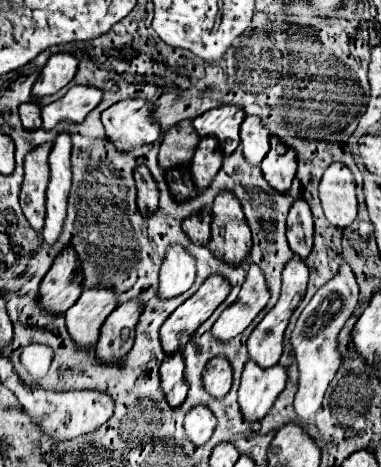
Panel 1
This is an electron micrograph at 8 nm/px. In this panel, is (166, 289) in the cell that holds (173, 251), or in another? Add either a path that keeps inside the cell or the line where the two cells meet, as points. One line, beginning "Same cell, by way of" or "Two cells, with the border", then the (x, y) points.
Same cell, by way of (174, 270)

